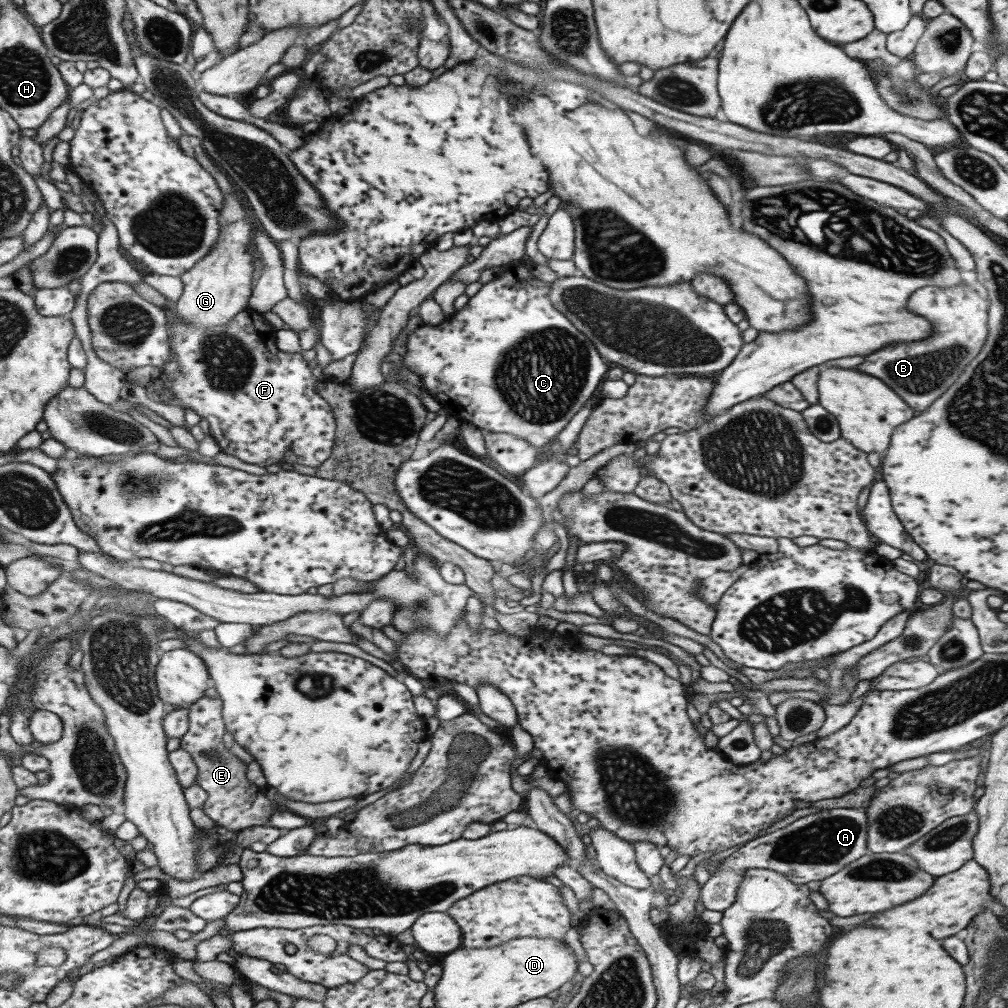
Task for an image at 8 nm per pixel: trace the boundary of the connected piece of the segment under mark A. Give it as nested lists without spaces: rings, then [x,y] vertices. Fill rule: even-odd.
[[[833,808],[799,817],[785,827],[755,837],[720,861],[720,866],[700,888],[705,910],[723,912],[735,900],[736,887],[747,868],[764,868],[784,874],[793,884],[823,880],[868,853],[867,821],[863,809]]]

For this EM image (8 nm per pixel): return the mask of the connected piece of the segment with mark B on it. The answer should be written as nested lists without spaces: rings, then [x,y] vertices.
[[[965,283],[949,288],[923,286],[913,296],[909,296],[907,304],[911,312],[923,318],[929,316],[933,334],[917,342],[879,348],[879,352],[863,356],[863,362],[854,366],[854,369],[887,384],[913,410],[925,410],[935,398],[939,398],[947,390],[947,386],[955,382],[955,378],[985,342],[988,302],[979,296],[976,289]]]

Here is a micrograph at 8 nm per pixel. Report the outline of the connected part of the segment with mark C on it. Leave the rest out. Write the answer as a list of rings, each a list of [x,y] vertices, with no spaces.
[[[520,260],[511,261],[503,265],[491,281],[483,283],[479,290],[468,298],[467,304],[455,311],[451,318],[440,322],[437,326],[423,325],[416,327],[405,338],[405,353],[401,358],[400,365],[406,366],[413,374],[418,376],[420,387],[428,394],[435,396],[435,400],[448,411],[449,416],[456,421],[467,422],[477,427],[481,432],[501,432],[509,436],[525,440],[525,444],[533,448],[542,447],[557,437],[565,427],[569,419],[585,405],[593,393],[599,390],[600,383],[604,380],[604,374],[608,371],[607,366],[601,361],[599,353],[584,334],[581,334],[562,312],[555,310],[551,304],[549,289],[550,284],[539,281],[531,273],[532,265],[527,265]]]

